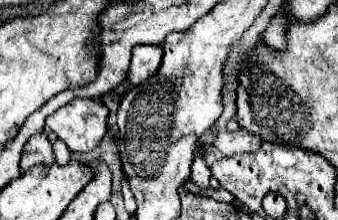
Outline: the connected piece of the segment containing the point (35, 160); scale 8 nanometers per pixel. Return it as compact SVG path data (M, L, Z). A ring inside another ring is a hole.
M38 133L34 137L30 137L30 141L26 143L24 151L22 151L22 159L20 159L20 169L22 173L26 173L30 167L34 165L52 165L54 163L54 153L52 153L52 143L48 141L46 133Z

